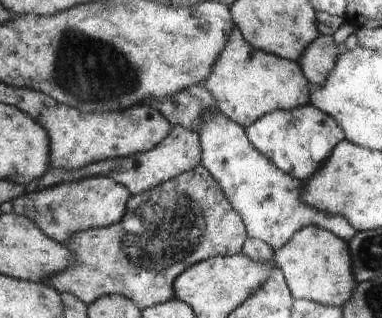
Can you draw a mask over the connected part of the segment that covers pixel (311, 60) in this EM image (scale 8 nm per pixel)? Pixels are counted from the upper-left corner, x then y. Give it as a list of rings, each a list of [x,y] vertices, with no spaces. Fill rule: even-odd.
[[[321,34],[306,47],[297,64],[301,65],[302,73],[308,78],[309,85],[314,85],[314,89],[318,89],[326,81],[334,65],[337,65],[338,55],[341,52],[342,48],[336,45],[333,36]]]

